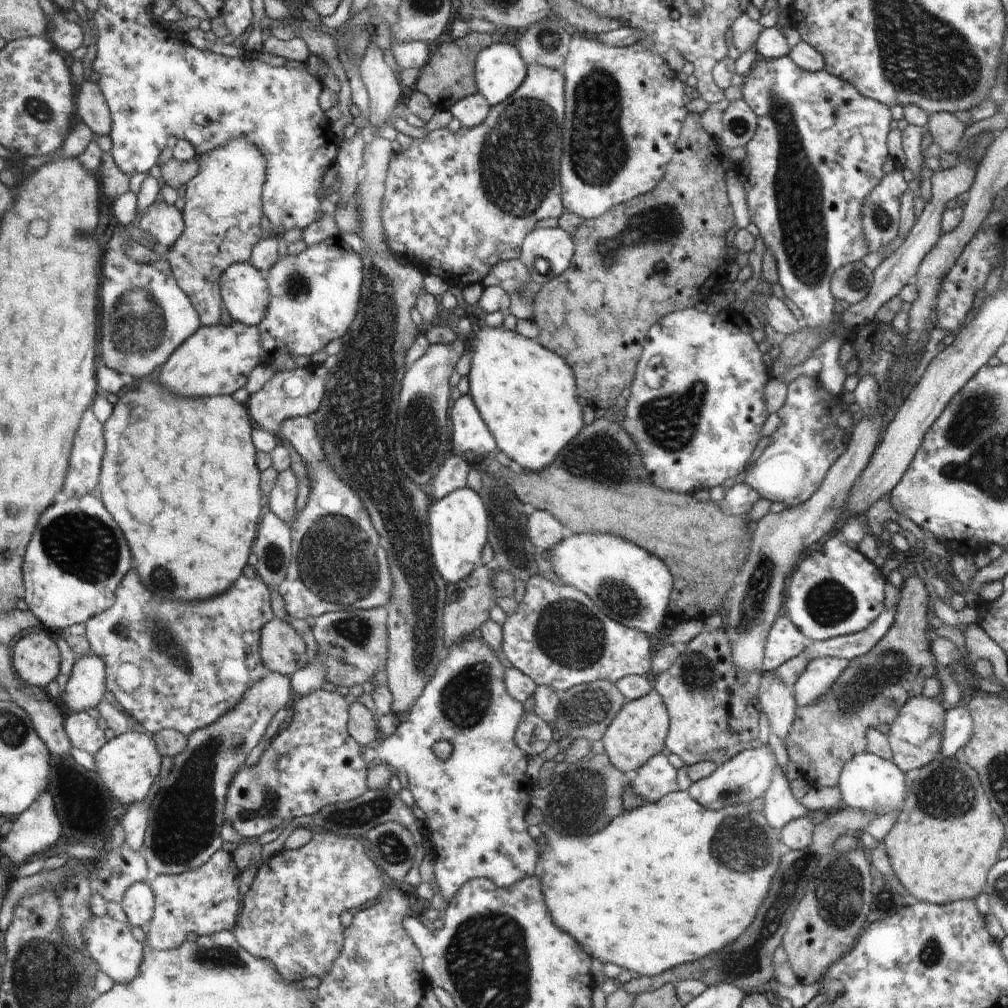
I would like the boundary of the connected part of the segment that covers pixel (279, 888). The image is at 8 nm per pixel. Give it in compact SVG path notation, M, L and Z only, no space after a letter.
M313 831L310 842L302 848L283 849L260 866L250 890L244 896L243 914L240 914L234 936L244 950L268 960L286 982L301 981L309 976L320 979L330 972L342 950L340 914L344 910L372 903L372 900L382 896L382 892L384 878L378 870L378 864L367 854L362 838Z

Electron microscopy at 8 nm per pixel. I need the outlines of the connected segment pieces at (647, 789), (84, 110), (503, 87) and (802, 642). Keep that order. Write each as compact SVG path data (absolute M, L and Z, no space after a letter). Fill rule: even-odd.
M656 754L640 766L636 780L632 782L632 788L646 803L659 802L668 792L678 791L676 770L672 770L664 754ZM672 782L674 782L674 788L672 788Z
M85 81L77 97L78 116L92 128L97 135L111 136L114 128L112 110L96 82Z
M493 43L475 61L473 79L488 106L506 101L527 78L527 62L511 44Z
M785 615L776 618L775 625L768 632L766 646L764 646L764 663L762 672L772 672L779 669L784 662L799 657L808 644L812 644L795 624Z

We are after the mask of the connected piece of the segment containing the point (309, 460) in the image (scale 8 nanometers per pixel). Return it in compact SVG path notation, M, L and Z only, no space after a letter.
M310 416L284 418L277 437L290 442L306 460L311 485L306 507L290 524L292 557L286 578L278 587L288 615L306 619L343 609L385 606L392 596L387 554L380 548L379 536L360 496L328 462L316 423Z

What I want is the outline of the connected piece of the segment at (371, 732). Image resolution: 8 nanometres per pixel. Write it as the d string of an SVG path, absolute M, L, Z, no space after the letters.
M360 702L348 706L347 729L360 746L371 746L378 734L378 719Z

